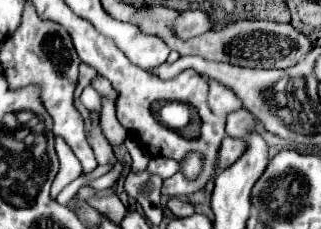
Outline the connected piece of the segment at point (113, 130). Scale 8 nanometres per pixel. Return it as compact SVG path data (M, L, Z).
M101 96L101 128L112 147L116 148L124 144L128 131L119 123L115 113L115 104L108 98Z

